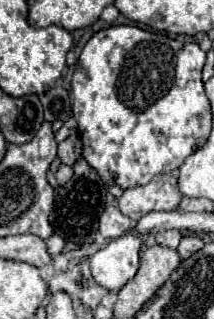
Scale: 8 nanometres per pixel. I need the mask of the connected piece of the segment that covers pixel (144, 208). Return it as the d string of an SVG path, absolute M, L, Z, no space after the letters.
M159 174L145 186L127 188L119 198L119 210L131 220L139 220L143 214L157 210L169 212L175 210L181 202L181 192L177 178L173 174Z

